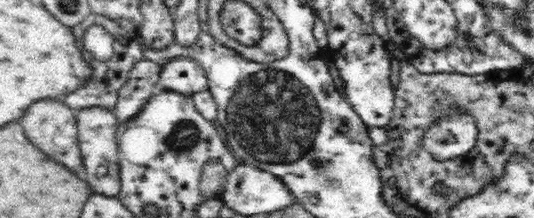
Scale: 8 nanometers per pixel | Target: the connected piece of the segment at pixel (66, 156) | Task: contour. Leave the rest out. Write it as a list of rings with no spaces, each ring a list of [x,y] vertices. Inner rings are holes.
[[[44,98],[40,102],[34,102],[18,122],[24,126],[26,136],[56,162],[68,166],[72,172],[85,172],[78,140],[77,119],[74,114],[74,110],[64,102],[56,98]]]

